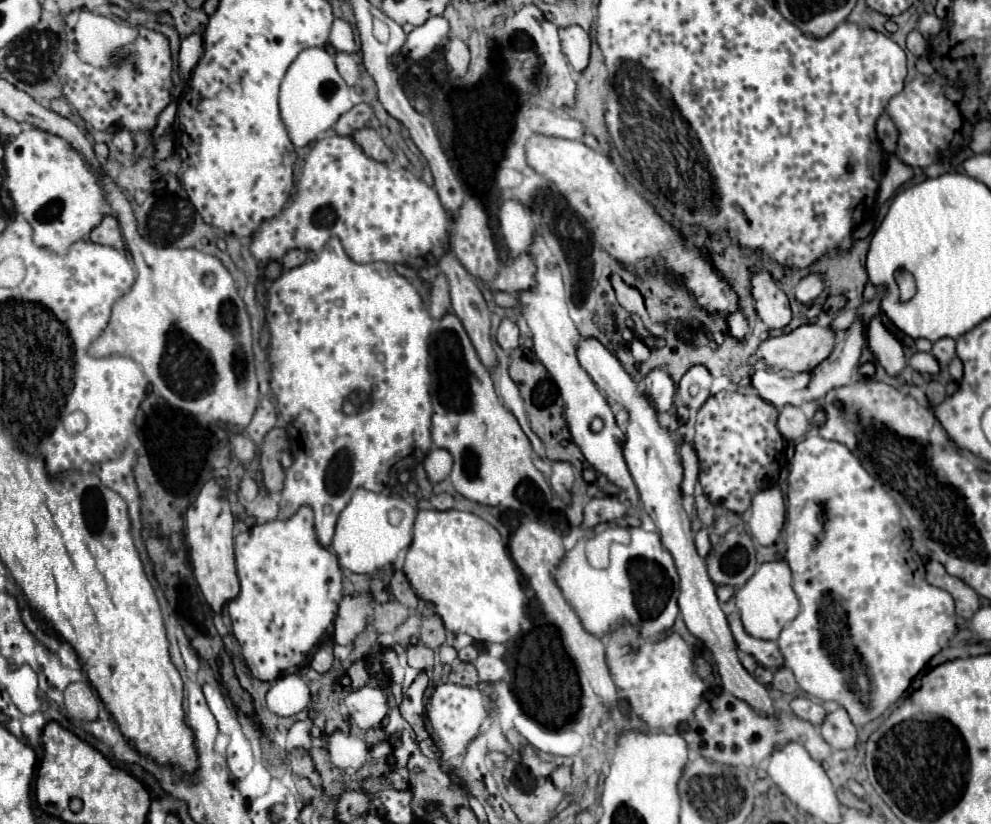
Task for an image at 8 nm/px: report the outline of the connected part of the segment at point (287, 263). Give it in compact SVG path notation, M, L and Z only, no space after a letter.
M290 249L290 251L284 255L282 265L284 265L286 269L292 269L292 267L302 265L304 261L306 261L306 251L302 251L302 249Z

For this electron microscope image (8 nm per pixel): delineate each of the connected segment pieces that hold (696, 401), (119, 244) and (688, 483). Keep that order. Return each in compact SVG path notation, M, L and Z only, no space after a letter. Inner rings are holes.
M692 365L680 379L678 391L680 391L682 403L692 413L696 413L710 397L710 383L712 383L712 375L704 365Z
M108 215L90 233L90 241L100 243L100 245L108 245L108 247L114 247L114 249L120 249L120 251L126 249L126 243L122 239L122 229L118 227L118 219L116 217L108 217Z
M684 439L678 447L678 453L680 453L680 459L682 459L682 465L684 465L684 481L682 481L682 493L684 495L692 495L694 491L694 485L696 485L696 479L698 479L698 457L696 457L696 451L692 447L692 441Z

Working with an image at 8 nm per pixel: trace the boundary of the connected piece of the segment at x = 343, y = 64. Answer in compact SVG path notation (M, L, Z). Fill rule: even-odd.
M336 53L336 67L338 67L342 79L350 87L354 87L358 77L360 77L360 65L356 63L356 59L352 55L348 55L348 53Z

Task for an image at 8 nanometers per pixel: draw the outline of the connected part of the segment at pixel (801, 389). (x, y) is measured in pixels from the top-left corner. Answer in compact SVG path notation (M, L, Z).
M858 317L848 329L840 331L832 353L818 367L814 367L812 371L808 371L808 373L784 373L784 371L756 369L756 371L750 373L750 389L754 389L760 399L768 401L776 409L780 409L784 405L796 405L796 407L800 407L800 405L806 405L806 403L820 401L830 389L842 387L842 385L848 385L850 383L852 371L858 367L860 353L862 353L862 347L864 345L866 345L864 323Z

